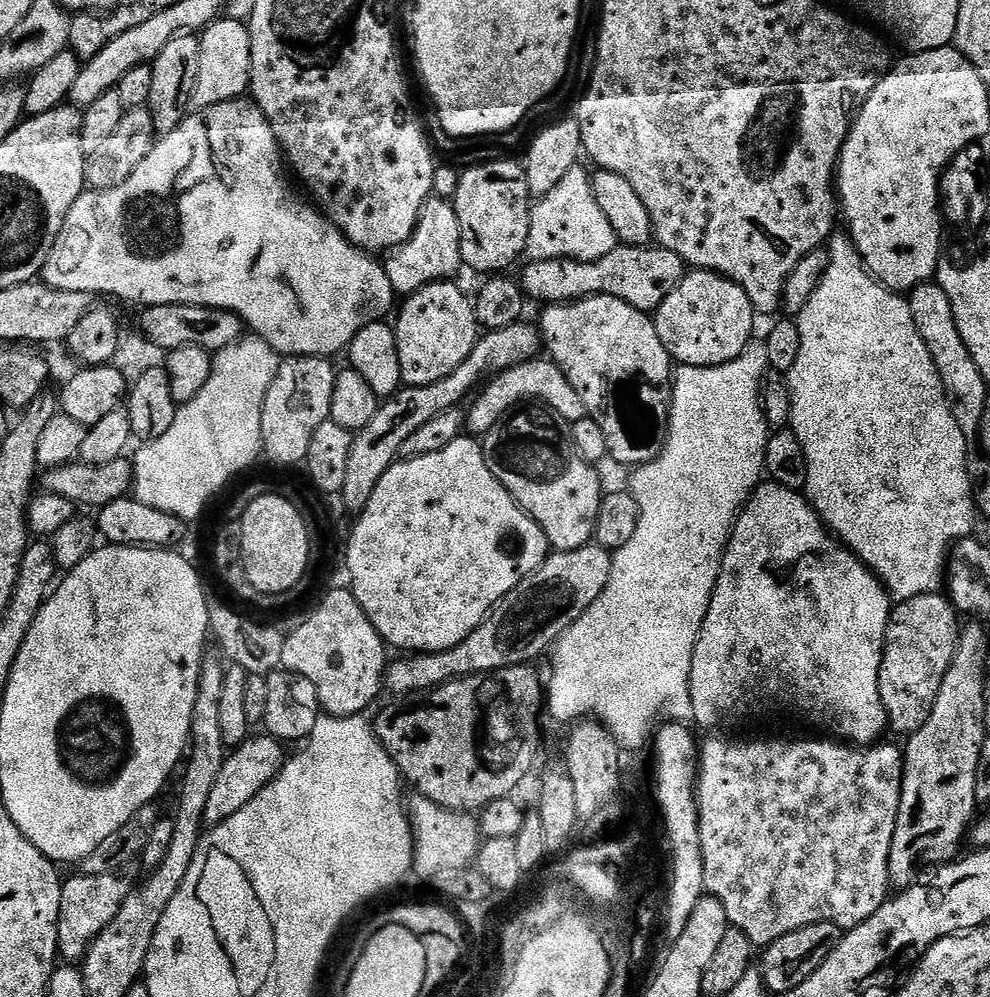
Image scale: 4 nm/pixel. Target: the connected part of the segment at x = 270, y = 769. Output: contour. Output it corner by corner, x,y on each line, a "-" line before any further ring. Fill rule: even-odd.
267,734
255,736
245,740
239,748
225,755
222,774
218,774
214,791
210,794
210,802
206,802
205,825
215,826
226,822
226,818
238,814
242,806
249,804
283,770
286,763
285,745

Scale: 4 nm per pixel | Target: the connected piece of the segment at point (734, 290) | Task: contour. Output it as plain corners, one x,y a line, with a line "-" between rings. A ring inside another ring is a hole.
692,270
666,294
662,306
655,310
654,319
658,338
662,338
662,346
666,346
677,365
713,368
738,358
745,346
752,343
752,327
758,314
742,286
717,272

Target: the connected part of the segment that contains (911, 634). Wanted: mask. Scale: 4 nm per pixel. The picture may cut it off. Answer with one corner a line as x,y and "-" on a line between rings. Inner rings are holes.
940,592
918,594
918,598
899,601
888,617
888,629
884,635
884,657
880,667
880,693
882,706
888,715
888,728
901,732
904,738
926,726
926,718
934,710
934,698
938,698
938,690
942,686
942,678
946,678
946,670
950,670
950,662
956,653
956,643
962,627
961,617
953,608
947,595

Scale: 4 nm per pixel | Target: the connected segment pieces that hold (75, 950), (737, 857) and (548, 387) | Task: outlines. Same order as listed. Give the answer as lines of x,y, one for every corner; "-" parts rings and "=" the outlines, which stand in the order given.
75,874
62,883
62,906
58,914
58,956
64,962
80,962
88,955
89,946
96,941
118,918
118,910
122,910
122,902
132,892
134,880
124,876
128,874
113,874
110,876
85,876
=
832,738
820,739
824,740
708,740
703,741
700,750
700,772
703,775
696,782
696,805
698,834
702,842
704,890
707,895
722,902
729,925
742,930
754,946
778,942
778,938
794,934
794,930
802,930
802,926
814,926
814,922
834,922
841,930
854,929
864,924
866,918
873,916
890,899
890,846
894,842
894,826
898,822
904,777
901,745
877,742
853,746
=
537,358
527,360
518,366
507,368
505,372
493,375
475,393
474,399
466,408
467,431
473,437
482,438
507,412
512,411
513,408
521,407
525,402
539,402
554,409
562,419
569,422
581,420
586,415
582,398
578,398
578,390
574,390
574,386
570,386
566,374
562,374
560,367
553,364
551,359

